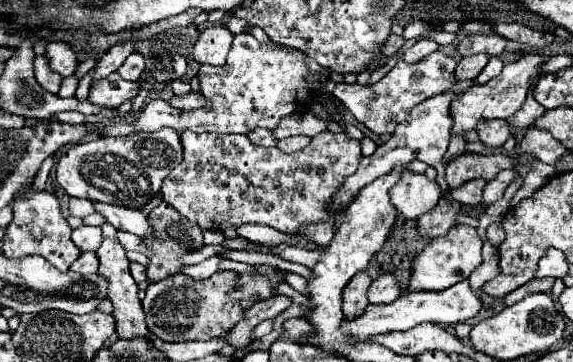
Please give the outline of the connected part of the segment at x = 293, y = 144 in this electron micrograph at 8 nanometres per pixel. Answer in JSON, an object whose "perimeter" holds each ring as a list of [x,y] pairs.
{"perimeter":[[[292,136],[292,138],[286,138],[286,140],[280,140],[278,148],[284,150],[284,152],[298,152],[302,148],[306,148],[310,142],[310,138],[304,138],[304,136]]]}

